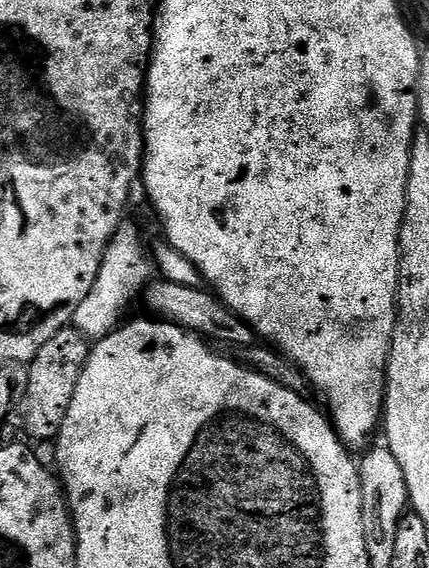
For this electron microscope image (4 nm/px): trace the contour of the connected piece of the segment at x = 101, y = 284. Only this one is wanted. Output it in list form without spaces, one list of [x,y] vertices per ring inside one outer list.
[[[123,223],[114,232],[104,251],[104,259],[100,263],[100,271],[96,275],[96,283],[92,285],[92,291],[73,311],[72,321],[78,332],[88,335],[89,340],[94,343],[101,341],[105,334],[113,333],[115,329],[119,328],[126,308],[138,296],[139,300],[147,292],[148,286],[151,284],[150,276],[155,276],[155,273],[156,266],[148,252],[148,245],[146,249],[137,227],[130,223]]]

